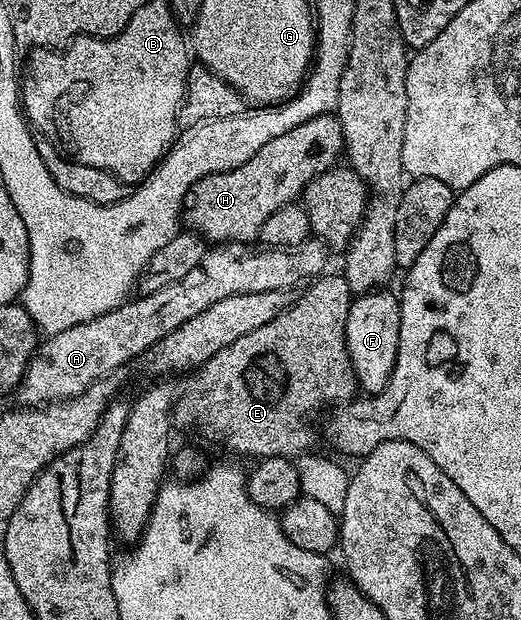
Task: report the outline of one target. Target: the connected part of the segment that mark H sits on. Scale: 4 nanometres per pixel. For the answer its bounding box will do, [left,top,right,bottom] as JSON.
[181,115,343,244]

